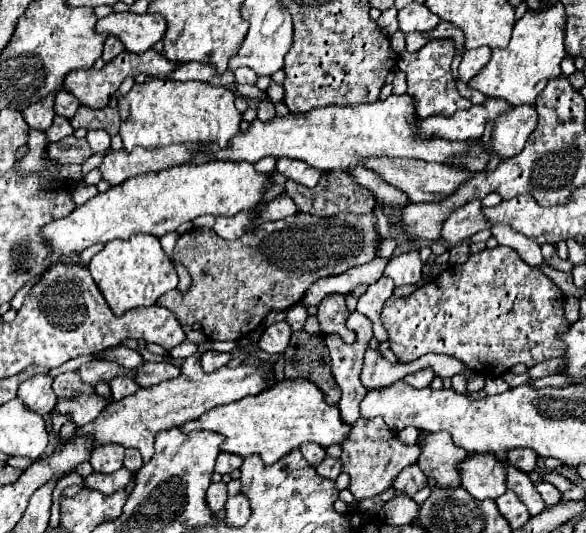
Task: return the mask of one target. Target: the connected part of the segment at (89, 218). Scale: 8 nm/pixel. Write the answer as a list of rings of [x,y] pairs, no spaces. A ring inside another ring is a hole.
[[[208,161],[200,165],[190,165],[190,167],[174,167],[168,171],[158,171],[156,175],[140,175],[124,181],[122,185],[116,185],[108,189],[106,193],[98,193],[94,199],[88,203],[76,207],[68,217],[56,219],[48,223],[42,229],[42,237],[52,245],[54,257],[52,263],[60,263],[68,253],[74,251],[84,251],[86,247],[94,243],[108,243],[114,239],[128,239],[132,233],[148,233],[154,237],[162,237],[170,231],[176,231],[180,223],[192,221],[198,215],[236,215],[242,209],[254,207],[260,197],[266,193],[266,189],[272,187],[266,179],[264,173],[254,171],[250,163],[222,163],[222,161]]]

